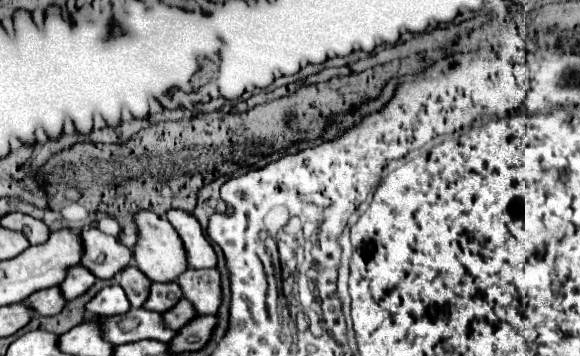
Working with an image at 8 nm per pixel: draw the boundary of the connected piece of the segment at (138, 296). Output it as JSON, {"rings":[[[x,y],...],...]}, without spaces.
{"rings":[[[128,266],[124,272],[122,272],[122,280],[120,280],[120,286],[124,288],[128,300],[130,300],[130,306],[132,308],[142,308],[148,294],[150,294],[150,280],[136,268],[136,266]]]}

